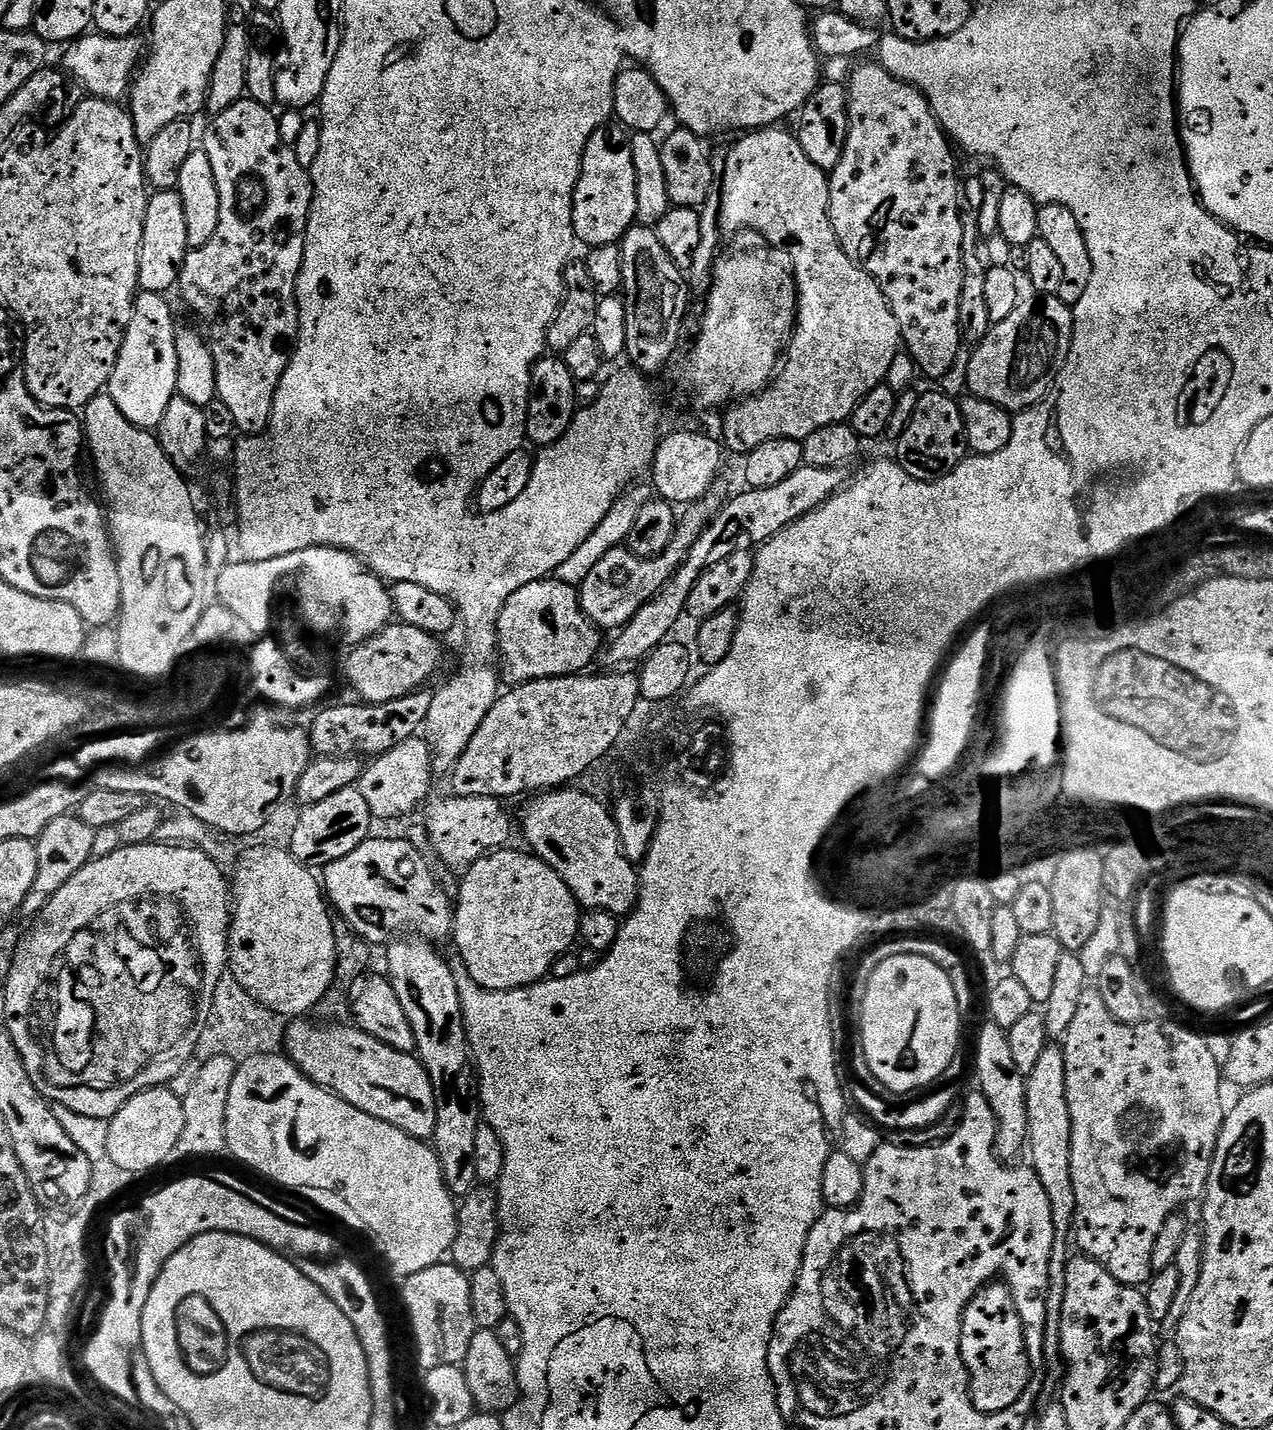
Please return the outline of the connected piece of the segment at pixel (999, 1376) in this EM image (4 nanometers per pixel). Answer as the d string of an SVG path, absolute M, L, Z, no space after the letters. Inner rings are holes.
M1007 1284L984 1285L966 1306L960 1331L960 1360L968 1372L972 1404L979 1412L1008 1412L1021 1403L1034 1365L1028 1357L1022 1318Z

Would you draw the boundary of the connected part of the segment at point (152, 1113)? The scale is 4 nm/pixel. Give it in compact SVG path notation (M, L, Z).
M168 1086L159 1088L147 1088L145 1092L139 1092L134 1098L130 1098L114 1114L109 1124L109 1146L107 1157L112 1160L114 1166L122 1166L125 1170L134 1171L137 1174L148 1172L151 1168L156 1168L159 1164L164 1164L168 1160L168 1155L175 1153L179 1146L179 1138L184 1128L184 1102L178 1095L172 1093L173 1089Z

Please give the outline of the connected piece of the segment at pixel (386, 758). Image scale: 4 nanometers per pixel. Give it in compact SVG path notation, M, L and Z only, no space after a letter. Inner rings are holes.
M415 736L412 737L392 748L390 751L381 753L378 757L375 757L375 760L371 765L370 763L363 769L363 773L360 777L360 781L356 784L356 787L359 789L360 793L366 799L366 804L370 807L371 814L373 817L378 818L396 818L398 816L404 816L411 814L413 815L417 810L416 808L421 804L421 806L429 799L430 786L432 784L432 776L434 777L434 765L432 762L432 752L429 750L427 741L423 737Z

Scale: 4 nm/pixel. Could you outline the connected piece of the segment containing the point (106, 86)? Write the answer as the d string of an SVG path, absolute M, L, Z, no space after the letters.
M85 34L79 40L67 45L68 53L64 56L63 67L67 75L72 76L85 88L85 93L98 100L120 102L127 97L132 81L146 56L146 44L140 41L139 35L134 36L102 36Z

